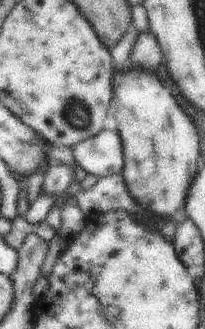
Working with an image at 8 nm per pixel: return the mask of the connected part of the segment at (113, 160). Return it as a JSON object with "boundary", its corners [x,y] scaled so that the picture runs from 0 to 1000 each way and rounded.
{"boundary":[[[502,395],[351,450],[376,495],[444,529],[488,541],[605,529],[610,432],[585,398]]]}

